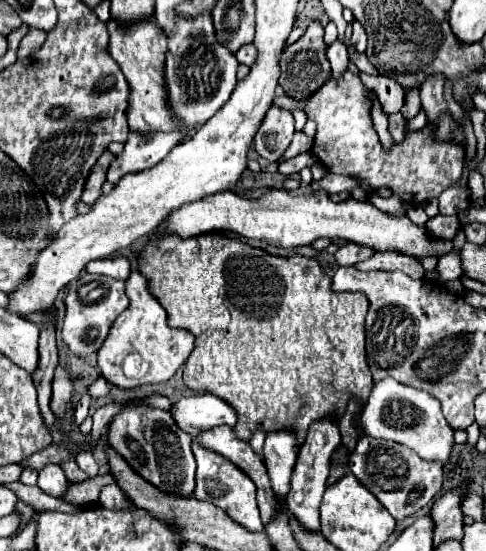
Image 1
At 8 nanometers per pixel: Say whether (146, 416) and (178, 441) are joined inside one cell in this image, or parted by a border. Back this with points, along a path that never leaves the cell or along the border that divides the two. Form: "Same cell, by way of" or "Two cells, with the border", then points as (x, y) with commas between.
Same cell, by way of (160, 431)

